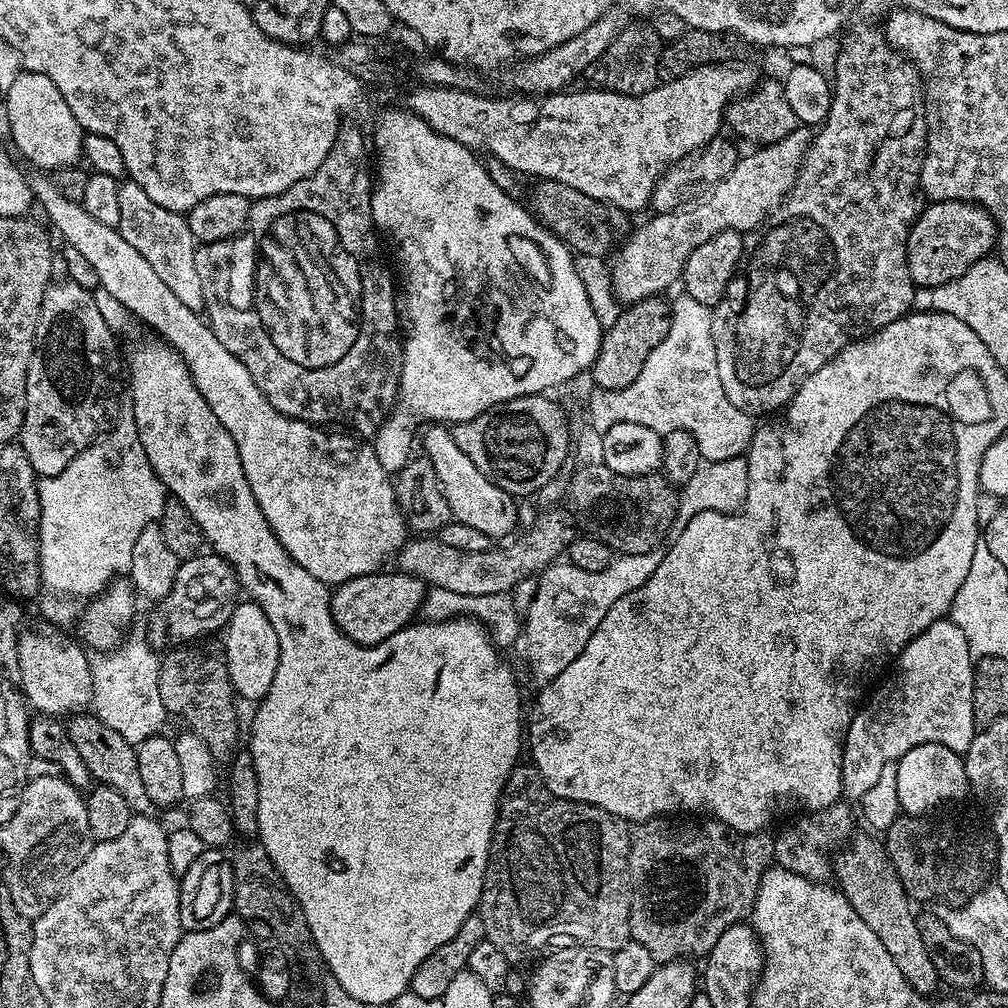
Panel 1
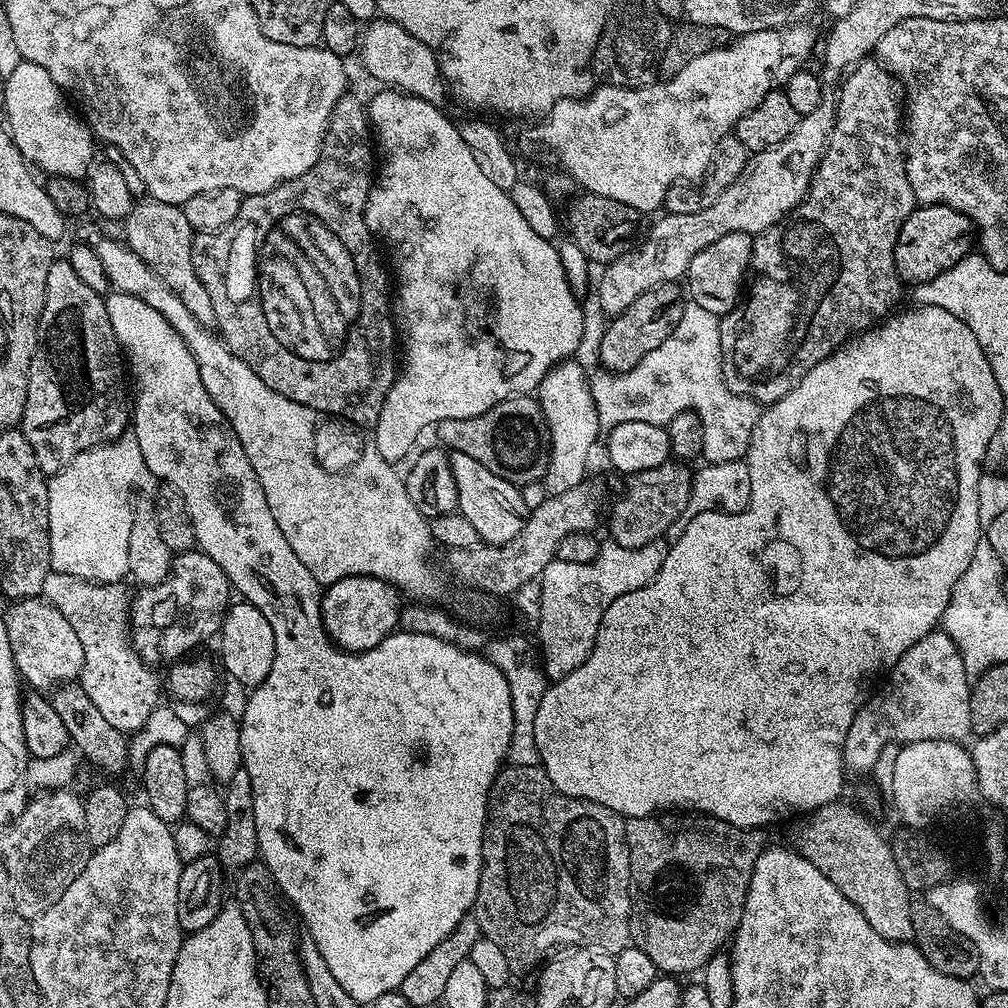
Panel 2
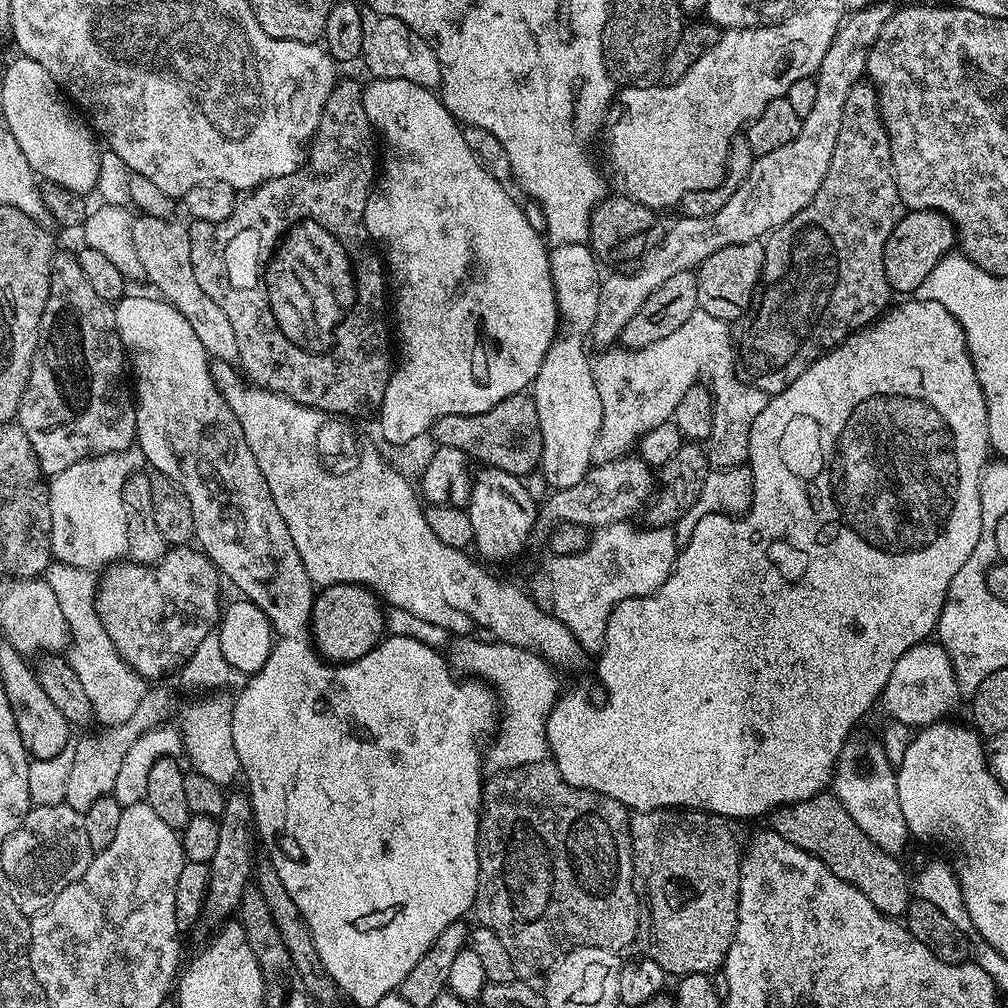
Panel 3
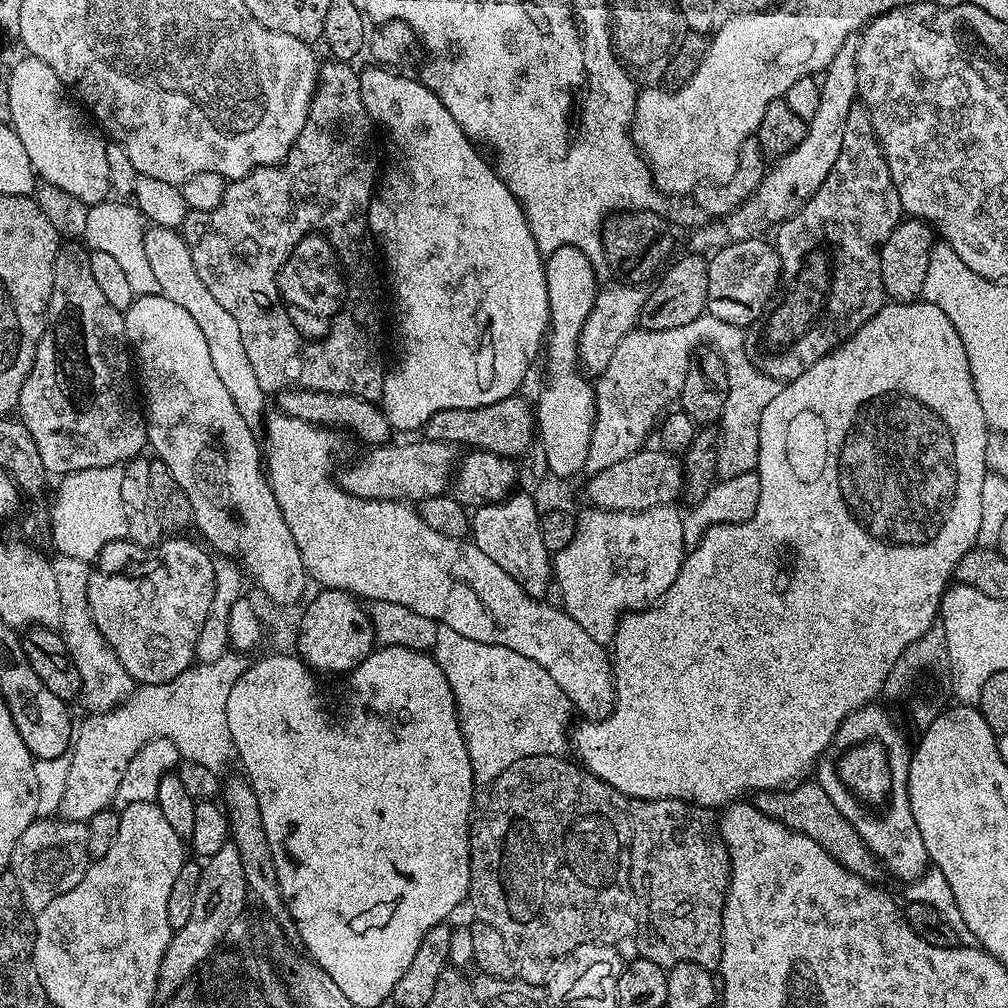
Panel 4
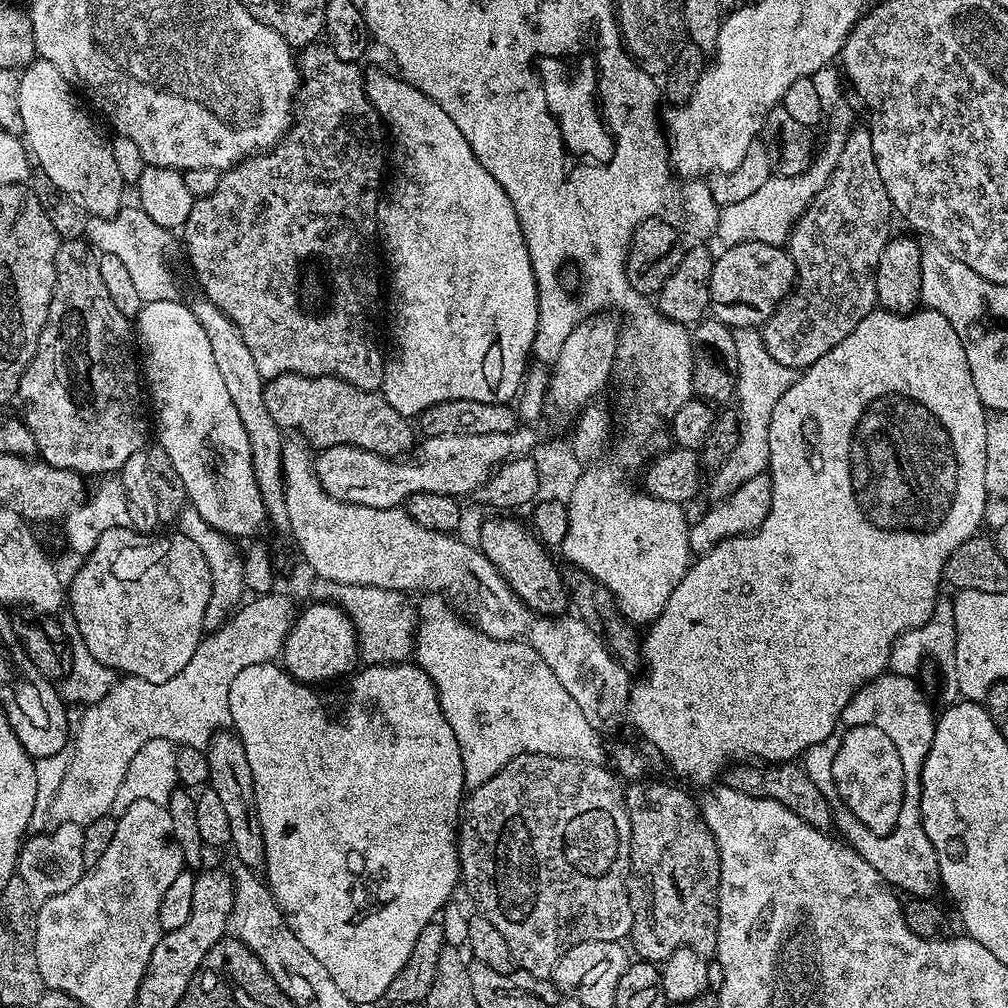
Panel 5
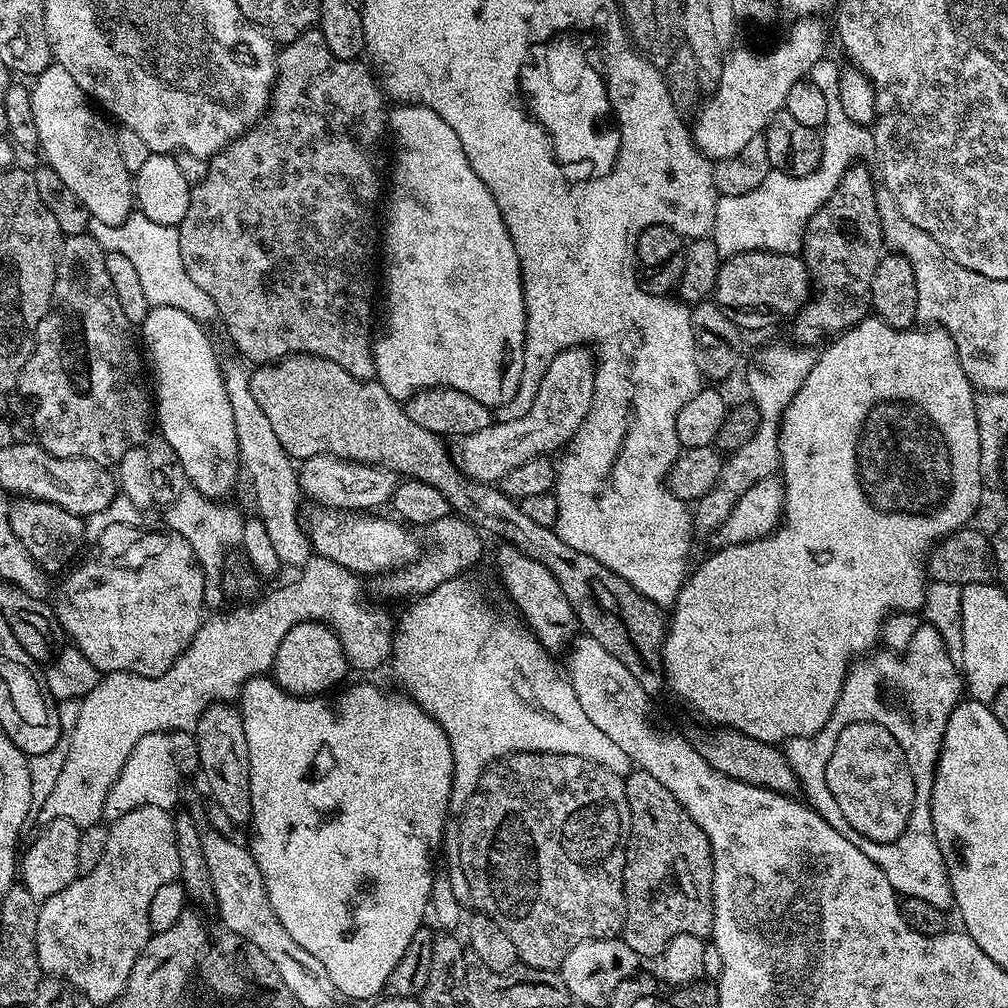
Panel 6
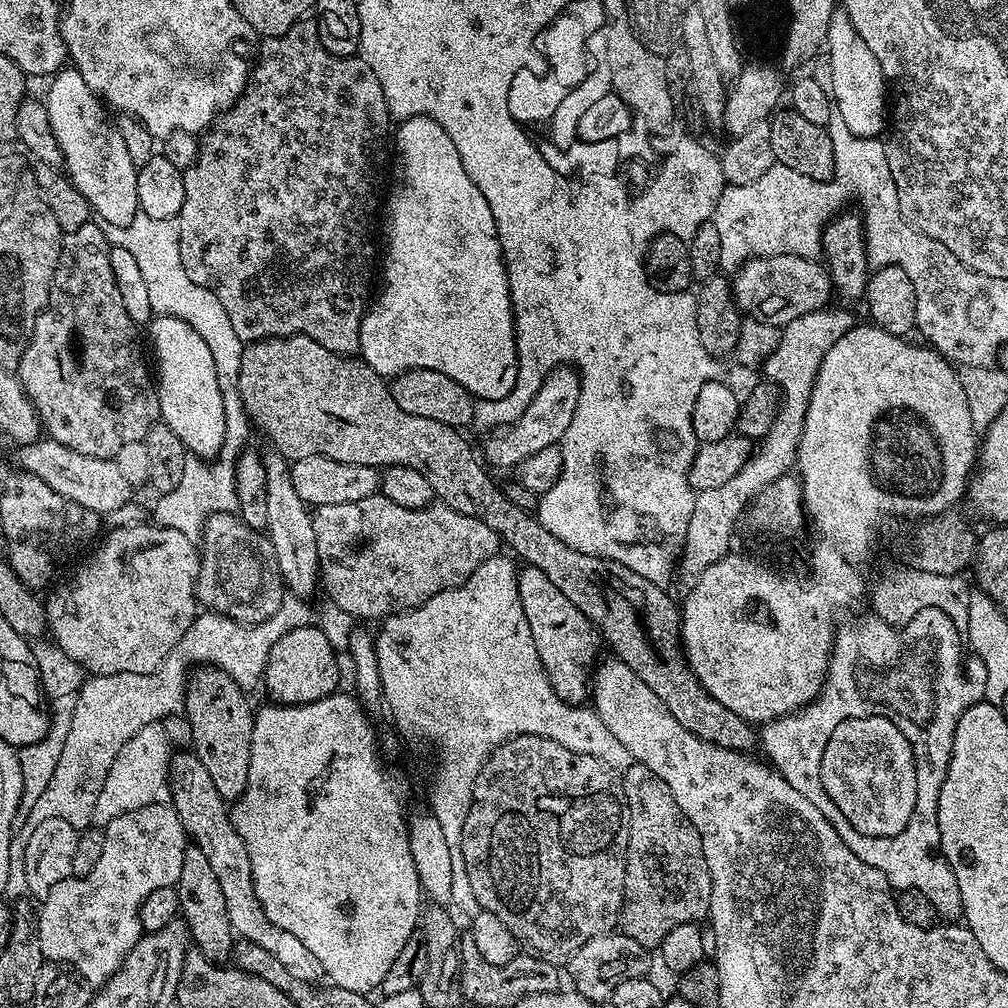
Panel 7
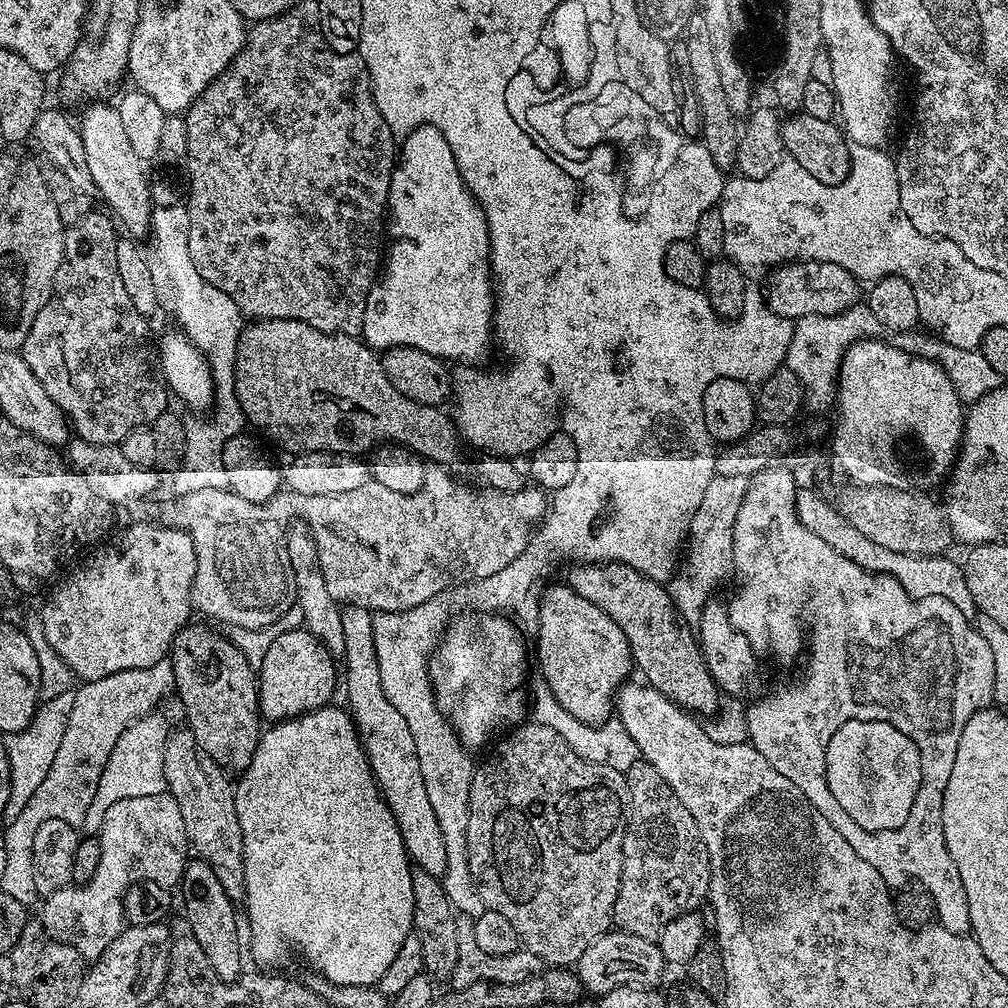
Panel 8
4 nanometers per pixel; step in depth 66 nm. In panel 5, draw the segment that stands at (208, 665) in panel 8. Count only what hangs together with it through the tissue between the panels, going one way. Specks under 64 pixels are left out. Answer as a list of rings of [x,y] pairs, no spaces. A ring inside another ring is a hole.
[[[221,730],[213,736],[209,742],[206,753],[209,760],[209,778],[207,783],[218,794],[218,799],[222,802],[222,807],[226,810],[228,821],[230,822],[230,852],[236,855],[235,859],[247,868],[260,870],[264,867],[266,858],[266,842],[262,838],[262,826],[258,818],[256,809],[256,799],[254,798],[254,778],[250,770],[250,762],[246,762],[246,750],[242,746],[239,736],[232,730]]]

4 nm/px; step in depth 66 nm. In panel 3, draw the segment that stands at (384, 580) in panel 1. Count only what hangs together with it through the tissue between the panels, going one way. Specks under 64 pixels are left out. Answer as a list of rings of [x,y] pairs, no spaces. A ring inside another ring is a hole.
[[[325,584],[312,602],[312,643],[325,660],[348,664],[374,650],[386,636],[386,608],[379,596],[362,584]]]

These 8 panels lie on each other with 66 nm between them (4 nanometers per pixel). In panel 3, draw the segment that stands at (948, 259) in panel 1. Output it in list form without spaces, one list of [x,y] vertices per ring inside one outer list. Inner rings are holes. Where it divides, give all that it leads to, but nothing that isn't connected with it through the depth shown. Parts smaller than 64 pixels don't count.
[[[934,210],[905,211],[898,226],[894,226],[884,251],[886,278],[893,293],[919,293],[922,282],[926,282],[926,278],[930,275],[930,270],[938,266],[938,262],[947,252],[953,251],[957,240],[956,227],[946,214]]]

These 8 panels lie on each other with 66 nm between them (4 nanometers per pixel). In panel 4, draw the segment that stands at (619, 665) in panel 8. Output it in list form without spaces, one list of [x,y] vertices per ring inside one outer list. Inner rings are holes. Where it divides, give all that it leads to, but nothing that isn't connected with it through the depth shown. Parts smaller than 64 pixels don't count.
[[[513,494],[507,500],[500,500],[497,504],[483,503],[470,516],[470,539],[473,544],[487,554],[526,594],[537,598],[543,597],[548,584],[553,583],[554,573],[552,560],[546,545],[542,542],[540,521],[542,512],[527,494]]]

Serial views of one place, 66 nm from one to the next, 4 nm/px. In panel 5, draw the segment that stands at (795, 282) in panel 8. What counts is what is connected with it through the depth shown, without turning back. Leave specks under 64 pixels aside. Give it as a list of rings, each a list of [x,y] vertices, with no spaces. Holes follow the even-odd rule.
[[[742,242],[741,244],[733,244],[723,249],[724,253],[717,255],[712,261],[712,273],[710,274],[710,312],[715,319],[720,320],[723,324],[727,324],[729,328],[735,330],[737,328],[754,328],[759,329],[764,325],[771,316],[776,312],[776,307],[788,297],[796,282],[796,267],[792,261],[792,257],[781,245],[767,244],[766,242]]]

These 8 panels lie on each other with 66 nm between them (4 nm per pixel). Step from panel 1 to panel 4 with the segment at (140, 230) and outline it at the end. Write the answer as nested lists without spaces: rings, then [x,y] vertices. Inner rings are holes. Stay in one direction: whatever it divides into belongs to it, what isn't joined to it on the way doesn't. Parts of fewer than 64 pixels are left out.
[[[149,227],[144,233],[144,245],[154,278],[158,278],[159,295],[170,298],[170,302],[182,306],[182,310],[187,310],[190,318],[194,318],[198,330],[202,330],[202,335],[206,337],[206,347],[210,350],[210,362],[214,362],[214,371],[218,373],[222,386],[226,386],[230,398],[234,398],[238,414],[246,418],[246,426],[259,429],[265,415],[266,394],[262,386],[258,386],[258,377],[250,367],[250,358],[246,355],[246,346],[242,346],[238,322],[234,322],[232,315],[214,299],[214,294],[202,286],[202,278],[198,278],[198,270],[194,270],[194,258],[190,258],[190,250],[177,229]]]

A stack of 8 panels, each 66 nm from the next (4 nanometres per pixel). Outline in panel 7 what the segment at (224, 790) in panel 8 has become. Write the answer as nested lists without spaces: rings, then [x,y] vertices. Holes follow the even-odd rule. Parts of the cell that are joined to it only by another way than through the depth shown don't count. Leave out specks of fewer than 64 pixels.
[[[180,750],[172,757],[168,768],[168,784],[172,788],[171,805],[184,827],[184,835],[202,854],[206,854],[210,867],[218,877],[218,886],[226,898],[226,914],[230,917],[233,933],[240,940],[249,940],[262,946],[294,978],[305,982],[316,982],[324,976],[322,966],[298,938],[290,935],[285,928],[274,926],[262,910],[262,902],[254,890],[254,874],[250,870],[250,854],[246,854],[246,842],[232,825],[229,805],[218,794],[206,766],[202,766],[195,751]]]

